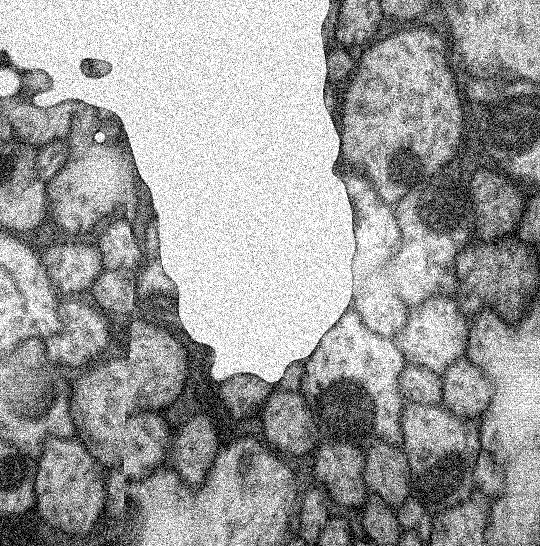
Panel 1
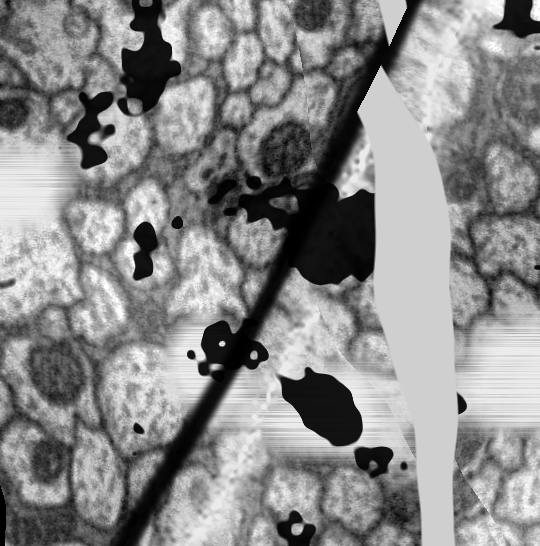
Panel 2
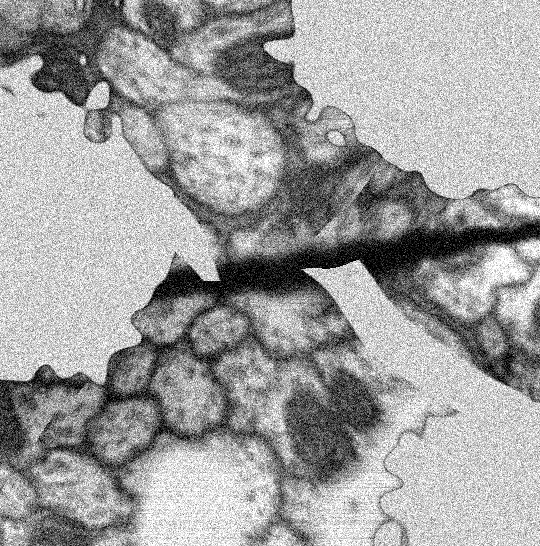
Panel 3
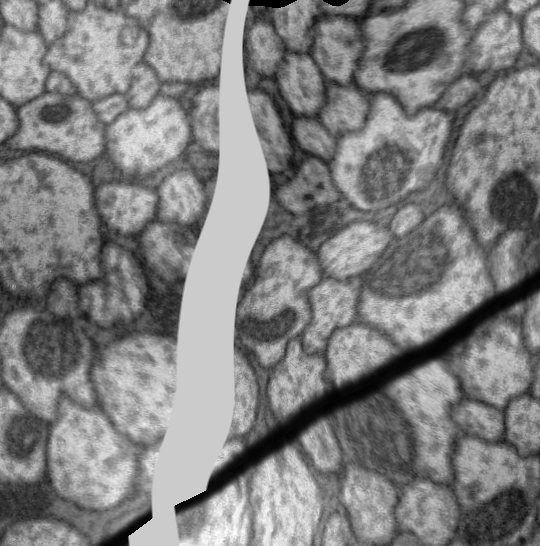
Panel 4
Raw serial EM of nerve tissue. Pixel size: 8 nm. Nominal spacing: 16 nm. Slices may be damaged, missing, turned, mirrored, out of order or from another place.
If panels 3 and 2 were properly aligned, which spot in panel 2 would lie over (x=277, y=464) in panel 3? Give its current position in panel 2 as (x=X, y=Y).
(x=485, y=217)

